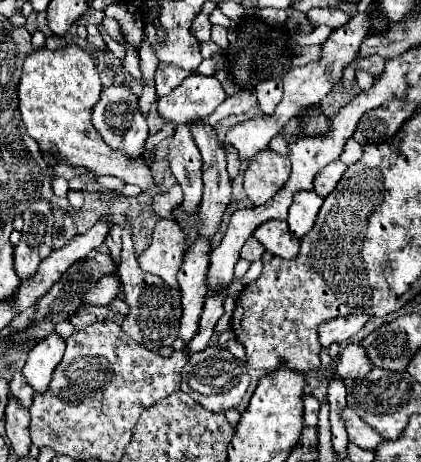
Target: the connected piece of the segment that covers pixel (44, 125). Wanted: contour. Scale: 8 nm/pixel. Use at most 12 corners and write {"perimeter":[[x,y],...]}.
{"perimeter":[[76,44],[32,50],[18,100],[58,162],[152,190],[152,172],[90,122],[102,92]]}

